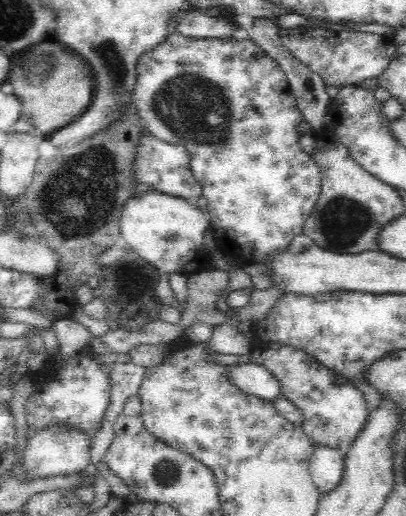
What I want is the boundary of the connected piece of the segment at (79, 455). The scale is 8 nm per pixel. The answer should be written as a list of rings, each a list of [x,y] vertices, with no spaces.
[[[64,424],[46,426],[44,429],[37,431],[36,435],[26,442],[21,455],[25,475],[31,481],[34,481],[36,479],[82,473],[87,468],[91,468],[89,462],[91,442],[90,436],[84,430]]]

